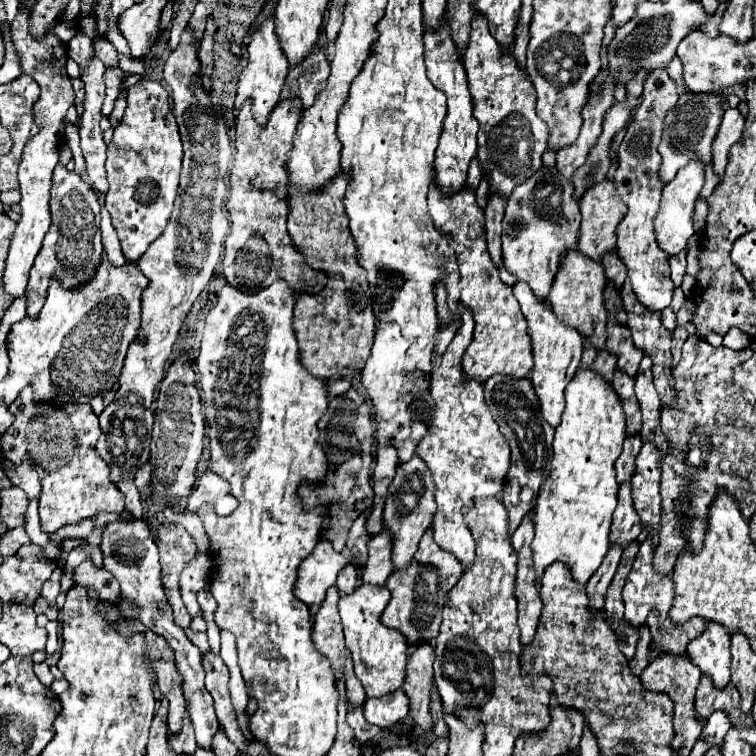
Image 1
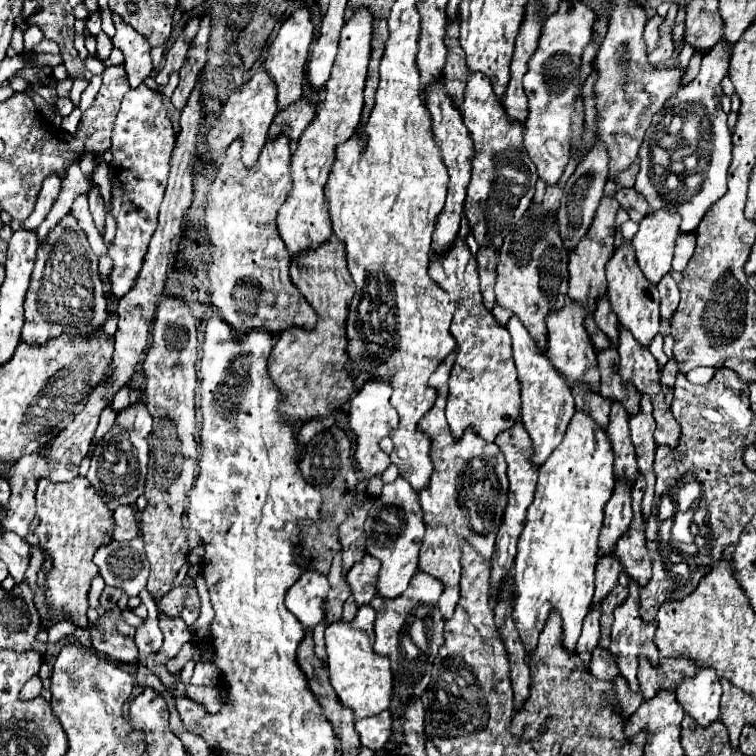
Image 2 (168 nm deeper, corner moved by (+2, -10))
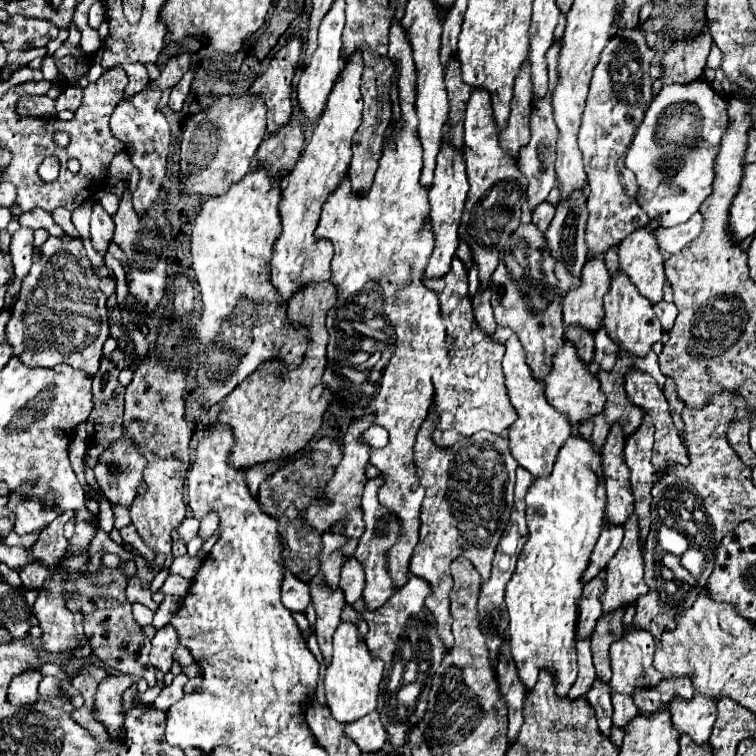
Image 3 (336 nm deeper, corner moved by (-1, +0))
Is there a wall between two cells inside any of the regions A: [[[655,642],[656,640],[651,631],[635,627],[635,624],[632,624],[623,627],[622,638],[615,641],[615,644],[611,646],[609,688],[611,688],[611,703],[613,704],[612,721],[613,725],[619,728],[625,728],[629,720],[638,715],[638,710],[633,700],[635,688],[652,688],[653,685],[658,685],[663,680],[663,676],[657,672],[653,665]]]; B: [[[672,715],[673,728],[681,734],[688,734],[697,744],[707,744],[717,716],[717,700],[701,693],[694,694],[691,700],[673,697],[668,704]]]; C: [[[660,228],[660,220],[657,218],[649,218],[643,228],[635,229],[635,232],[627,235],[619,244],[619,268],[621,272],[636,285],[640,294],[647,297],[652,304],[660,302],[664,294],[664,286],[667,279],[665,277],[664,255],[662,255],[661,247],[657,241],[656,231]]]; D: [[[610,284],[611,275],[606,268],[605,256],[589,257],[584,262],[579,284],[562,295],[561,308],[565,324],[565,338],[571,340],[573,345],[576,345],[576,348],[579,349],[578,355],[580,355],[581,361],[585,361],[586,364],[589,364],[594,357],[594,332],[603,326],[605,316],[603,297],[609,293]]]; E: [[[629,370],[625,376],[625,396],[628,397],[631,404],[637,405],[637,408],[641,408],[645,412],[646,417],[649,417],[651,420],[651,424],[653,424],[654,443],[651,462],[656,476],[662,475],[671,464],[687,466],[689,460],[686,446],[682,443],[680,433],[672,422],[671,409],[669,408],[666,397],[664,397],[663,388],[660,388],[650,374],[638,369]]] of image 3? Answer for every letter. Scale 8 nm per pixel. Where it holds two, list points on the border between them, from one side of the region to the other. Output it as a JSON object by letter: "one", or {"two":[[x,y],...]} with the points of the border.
{"A":"one","B":"one","C":"one","D":{"two":[[565,326],[578,325],[593,332]]},"E":"one"}

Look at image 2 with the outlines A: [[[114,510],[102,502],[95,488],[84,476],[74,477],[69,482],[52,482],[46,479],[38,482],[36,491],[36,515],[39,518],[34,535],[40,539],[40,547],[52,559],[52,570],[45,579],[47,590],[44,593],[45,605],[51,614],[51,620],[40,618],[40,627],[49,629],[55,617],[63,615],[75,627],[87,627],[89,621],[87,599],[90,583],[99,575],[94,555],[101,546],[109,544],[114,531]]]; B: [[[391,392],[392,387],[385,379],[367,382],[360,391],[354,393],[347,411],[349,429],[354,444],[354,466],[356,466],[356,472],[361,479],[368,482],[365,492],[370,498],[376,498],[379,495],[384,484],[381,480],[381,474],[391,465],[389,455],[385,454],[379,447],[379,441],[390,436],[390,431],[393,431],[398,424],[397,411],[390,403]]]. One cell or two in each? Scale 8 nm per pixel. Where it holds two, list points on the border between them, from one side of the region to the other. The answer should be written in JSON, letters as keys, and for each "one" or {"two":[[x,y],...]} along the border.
{"A":"one","B":"one"}

